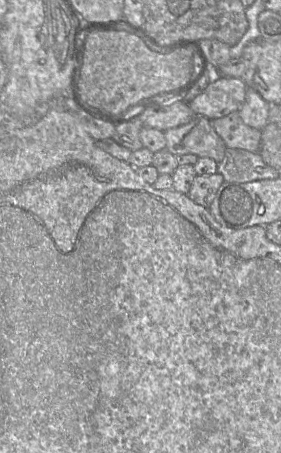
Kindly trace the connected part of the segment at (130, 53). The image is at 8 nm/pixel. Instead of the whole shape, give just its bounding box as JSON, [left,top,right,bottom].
[75,31,195,113]

